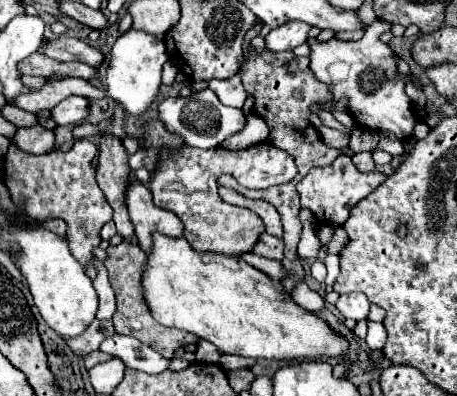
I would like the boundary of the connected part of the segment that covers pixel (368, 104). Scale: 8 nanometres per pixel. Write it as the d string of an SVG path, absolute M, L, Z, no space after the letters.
M376 20L372 26L366 28L364 36L358 42L342 42L338 38L318 42L310 38L310 68L316 78L332 90L334 102L340 102L344 98L348 100L348 112L354 116L358 128L386 130L396 134L400 140L406 140L412 134L416 116L412 100L404 90L406 80L398 78L396 54L388 44L382 44L378 38L386 30L390 30L390 24L386 20Z

